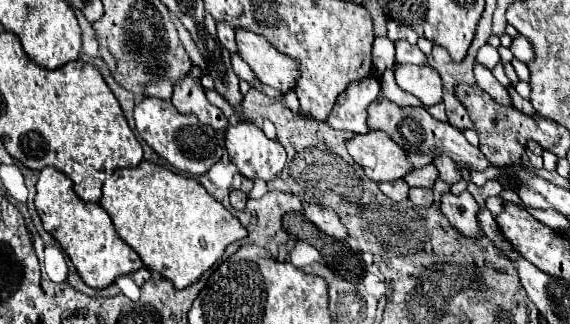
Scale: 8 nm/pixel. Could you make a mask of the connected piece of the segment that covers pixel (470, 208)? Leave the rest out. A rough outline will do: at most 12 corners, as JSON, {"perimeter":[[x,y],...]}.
{"perimeter":[[467,190],[440,209],[463,238],[479,238],[479,204]]}

